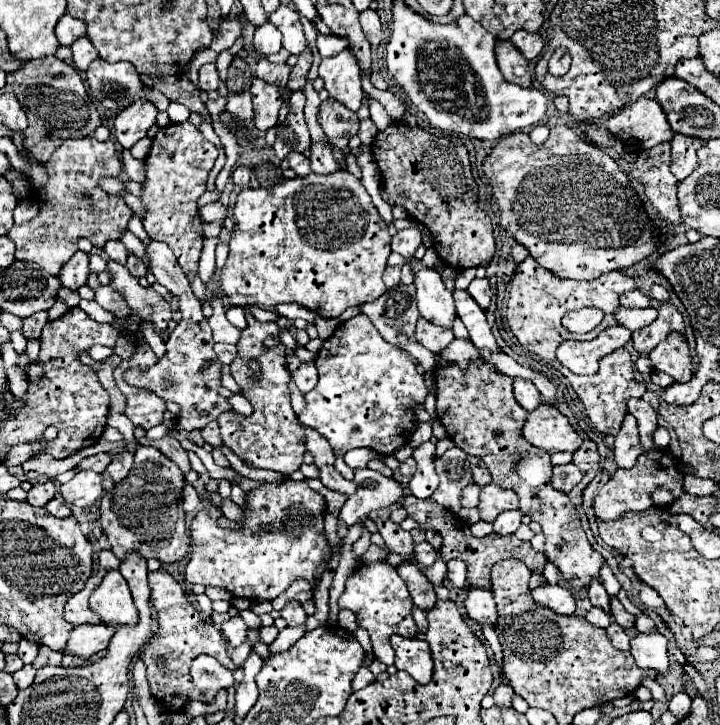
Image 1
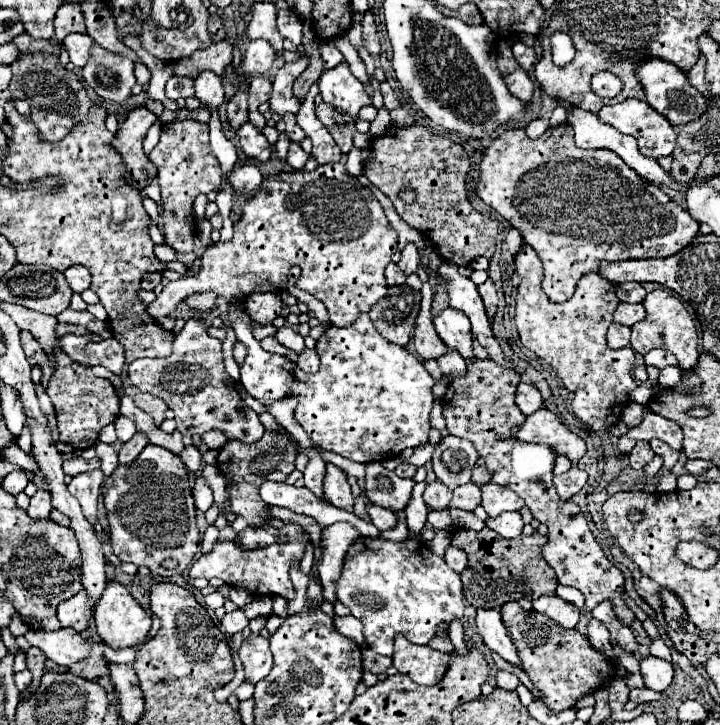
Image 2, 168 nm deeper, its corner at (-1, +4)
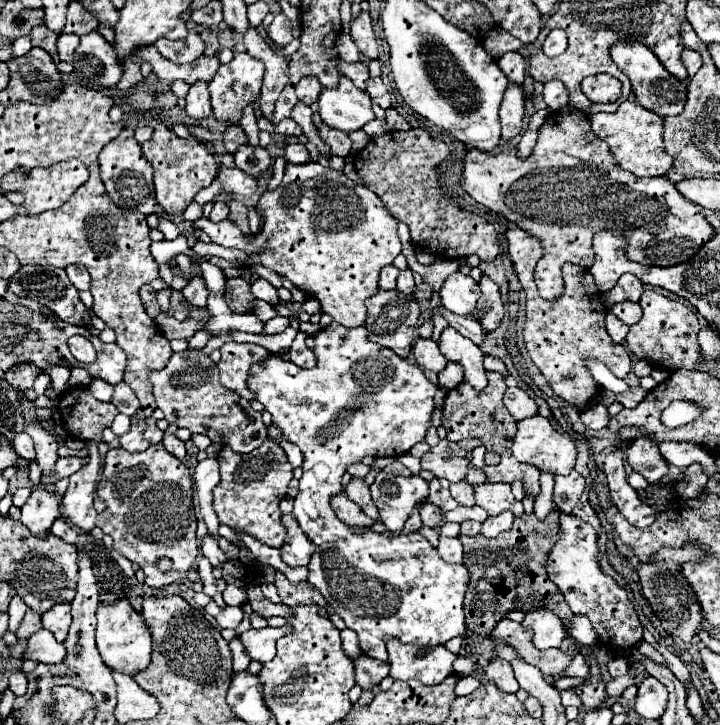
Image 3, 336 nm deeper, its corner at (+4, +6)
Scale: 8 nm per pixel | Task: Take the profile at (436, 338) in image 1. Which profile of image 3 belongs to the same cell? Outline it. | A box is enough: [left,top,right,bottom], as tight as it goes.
[414,338,446,374]

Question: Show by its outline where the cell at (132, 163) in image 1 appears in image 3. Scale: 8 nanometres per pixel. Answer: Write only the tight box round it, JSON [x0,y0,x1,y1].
[160,216,180,240]

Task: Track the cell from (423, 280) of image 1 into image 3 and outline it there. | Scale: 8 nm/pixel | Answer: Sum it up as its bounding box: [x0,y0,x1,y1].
[440,328,488,392]

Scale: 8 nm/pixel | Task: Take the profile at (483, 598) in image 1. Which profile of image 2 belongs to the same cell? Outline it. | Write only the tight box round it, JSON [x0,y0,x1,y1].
[477,608,519,666]

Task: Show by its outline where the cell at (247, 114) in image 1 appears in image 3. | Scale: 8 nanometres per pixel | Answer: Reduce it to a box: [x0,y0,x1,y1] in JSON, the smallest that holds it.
[234,146,272,178]

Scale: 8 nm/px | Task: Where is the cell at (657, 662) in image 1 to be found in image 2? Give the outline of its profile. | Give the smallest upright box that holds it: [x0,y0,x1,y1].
[641,654,673,692]

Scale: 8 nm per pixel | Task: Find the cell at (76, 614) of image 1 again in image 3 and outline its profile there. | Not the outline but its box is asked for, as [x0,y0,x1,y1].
[42,604,72,642]

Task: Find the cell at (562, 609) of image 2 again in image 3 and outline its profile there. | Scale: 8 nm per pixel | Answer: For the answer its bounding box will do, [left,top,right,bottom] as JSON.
[522,608,566,650]

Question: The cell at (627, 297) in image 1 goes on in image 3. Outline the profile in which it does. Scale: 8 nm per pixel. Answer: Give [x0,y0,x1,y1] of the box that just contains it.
[604,274,644,310]

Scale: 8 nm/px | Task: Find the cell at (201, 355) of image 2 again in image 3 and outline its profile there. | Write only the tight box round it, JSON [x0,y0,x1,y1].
[150,350,268,454]

